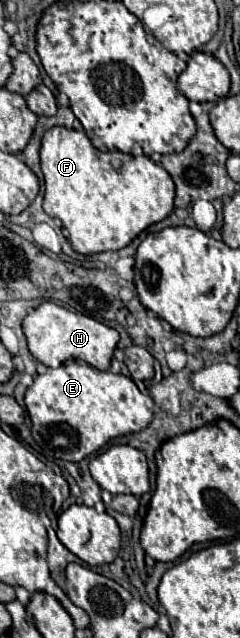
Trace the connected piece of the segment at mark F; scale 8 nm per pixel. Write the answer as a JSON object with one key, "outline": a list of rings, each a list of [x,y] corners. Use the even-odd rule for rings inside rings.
{"outline":[[[52,127],[42,137],[40,165],[44,173],[44,211],[50,217],[58,217],[68,229],[70,245],[76,253],[92,255],[102,251],[118,251],[134,237],[138,237],[148,225],[166,219],[174,209],[174,181],[166,169],[156,165],[150,157],[132,157],[124,153],[102,153],[92,147],[84,131],[74,131],[66,127]],[[112,159],[122,161],[120,169],[112,167]]]}

